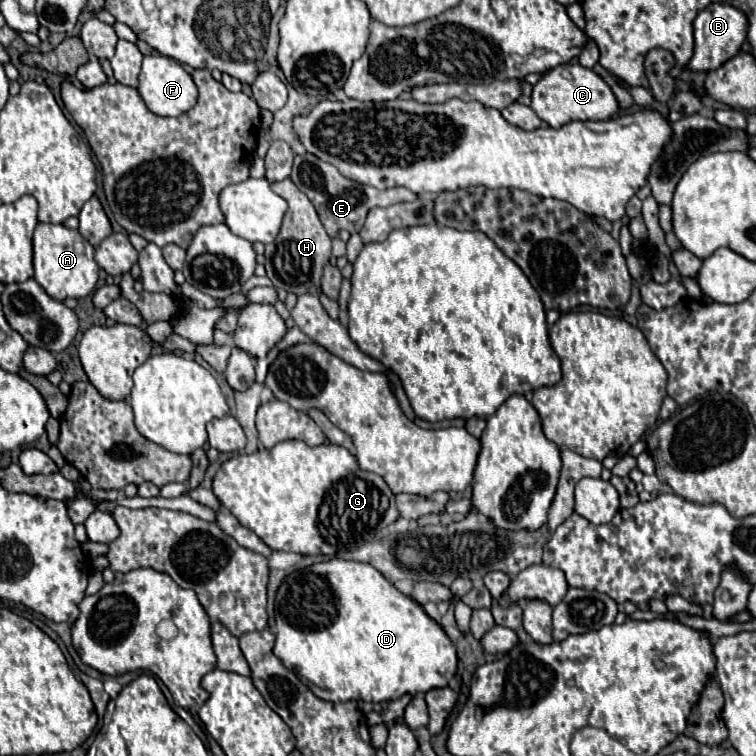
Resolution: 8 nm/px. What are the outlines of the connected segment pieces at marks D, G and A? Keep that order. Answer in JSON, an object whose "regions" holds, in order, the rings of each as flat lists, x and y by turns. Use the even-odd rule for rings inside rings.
{"regions":[[[327,560,327,562,319,562,313,564,305,570,297,570,293,572,289,578,285,578,285,582,281,584,279,592,277,592,277,600,275,600,275,624,277,624,277,640,275,640,275,656,293,672,297,672,313,690,315,696,323,698,323,700,331,700,331,702,345,702,345,700,363,700,363,702,387,702,387,700,397,700,403,694,417,694,417,692,429,692,433,688,445,688,449,684,449,680,453,678,455,670,457,670,457,648,455,644,449,640,449,636,445,634,445,630,425,614,425,610,415,604,415,600,411,600,409,596,401,594,387,578,383,578,381,572,377,572,371,564,363,564,363,562,351,562,351,560]],[[285,440,275,444,271,450,261,448,255,454,241,454,223,462,213,480,213,492,221,504,237,516,245,528,253,530,269,548,309,556,325,554,333,558,339,550,369,542,379,530,399,518,395,494,385,480,373,472,361,470,357,458,347,448,335,444,311,448,301,440]],[[37,224,33,234,33,266,35,280,55,300,85,298,89,296,99,280,99,266,93,258,93,246,71,228,63,224]]]}

